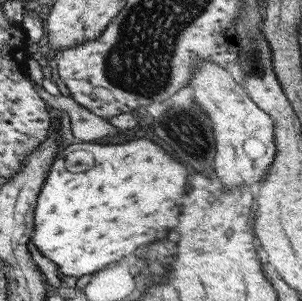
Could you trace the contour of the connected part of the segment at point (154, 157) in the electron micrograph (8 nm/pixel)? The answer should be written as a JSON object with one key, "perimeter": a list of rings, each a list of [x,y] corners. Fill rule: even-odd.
{"perimeter":[[[146,138],[132,140],[132,142],[126,142],[126,144],[110,144],[110,146],[104,146],[104,144],[101,143],[76,141],[64,148],[60,154],[56,156],[54,164],[50,166],[50,174],[46,176],[46,180],[44,180],[42,190],[40,190],[38,196],[39,200],[35,210],[35,229],[31,236],[31,242],[38,247],[38,252],[40,252],[40,254],[43,254],[46,258],[52,260],[54,264],[58,265],[59,272],[64,276],[82,278],[82,276],[86,276],[86,274],[97,273],[99,270],[106,268],[108,264],[117,262],[122,257],[129,255],[130,252],[134,252],[134,250],[140,248],[142,244],[150,244],[150,242],[154,242],[156,238],[162,238],[162,236],[166,234],[166,230],[168,230],[168,222],[180,212],[180,202],[182,202],[184,182],[186,182],[186,180],[188,180],[187,169],[184,168],[182,164],[178,164],[168,152],[164,152],[158,144],[154,144],[154,142],[146,140]],[[82,149],[84,149],[84,152],[86,152],[86,158],[88,158],[88,162],[86,162],[88,172],[86,172],[86,170],[84,170],[84,172],[70,172],[68,166],[66,166],[66,156],[68,156],[68,154],[74,154],[74,152],[82,152]]]}

